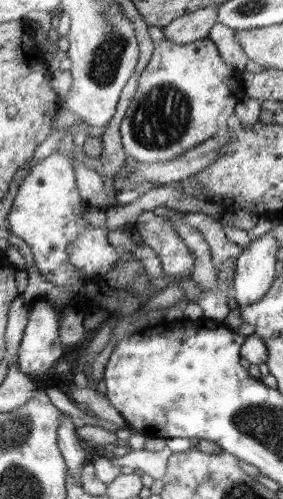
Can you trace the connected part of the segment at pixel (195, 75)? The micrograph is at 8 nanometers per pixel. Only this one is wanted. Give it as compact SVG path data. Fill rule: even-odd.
M165 37L159 44L155 43L147 66L138 76L136 94L119 129L124 152L137 163L145 164L163 163L177 158L226 130L229 117L234 114L235 106L244 97L242 73L221 59L215 43L210 38L180 45Z

